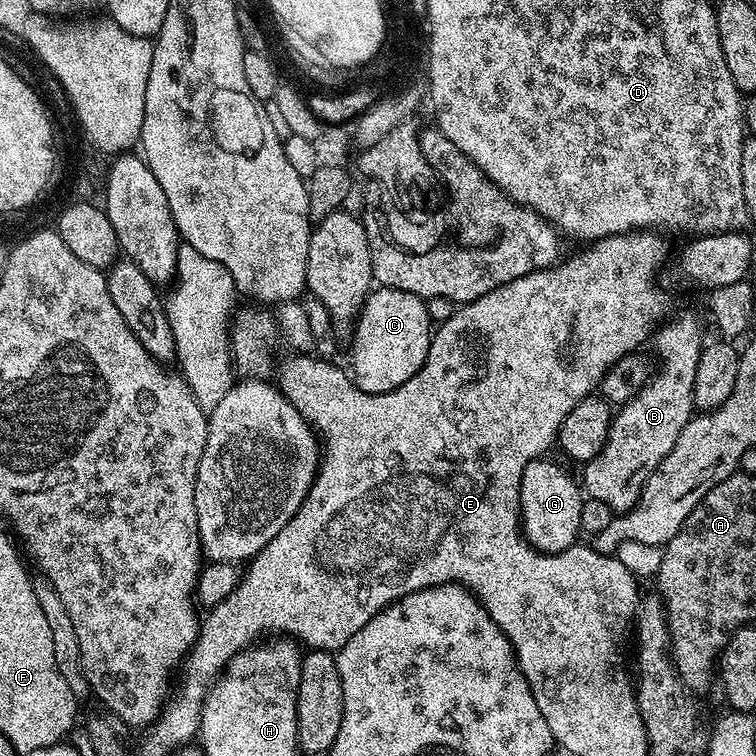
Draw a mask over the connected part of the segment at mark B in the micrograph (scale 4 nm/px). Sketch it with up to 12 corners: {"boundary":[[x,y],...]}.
{"boundary":[[692,312],[661,323],[652,379],[611,417],[583,491],[616,514],[694,415]]}

